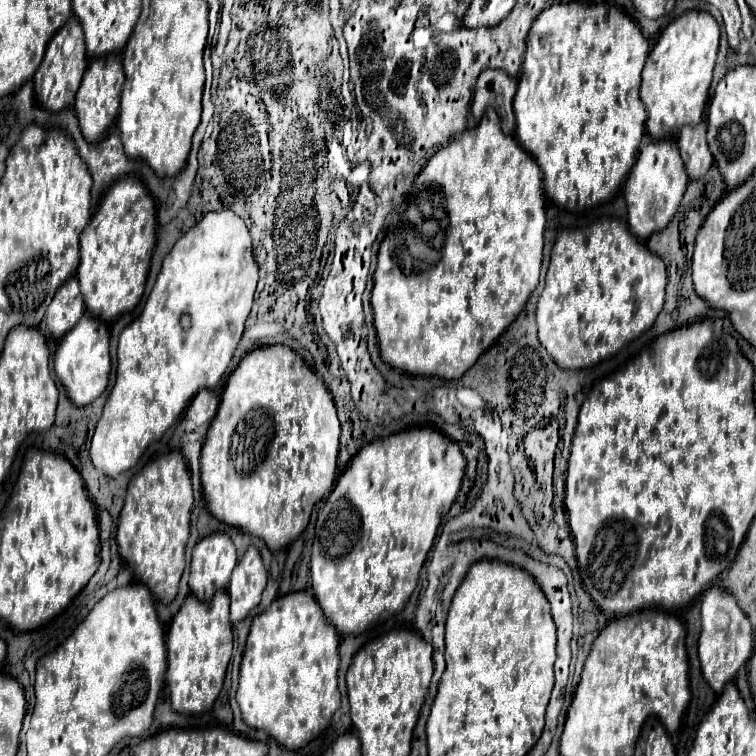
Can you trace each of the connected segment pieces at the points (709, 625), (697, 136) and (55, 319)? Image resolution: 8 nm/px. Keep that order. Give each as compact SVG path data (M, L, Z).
M713 586L703 594L701 602L703 602L703 606L701 606L703 628L701 628L701 636L699 636L699 660L701 660L703 676L707 678L709 686L717 694L721 694L725 684L731 682L735 678L735 674L739 672L739 668L751 658L753 630L751 630L749 618L737 606L737 600L733 598L733 594Z
M701 122L697 126L685 126L679 134L679 140L677 140L685 170L691 180L703 178L713 164L713 156L707 146L705 132L707 132L705 122Z
M71 276L61 288L59 294L55 294L47 316L45 326L51 338L61 340L85 314L85 304L79 292L79 282L75 276Z

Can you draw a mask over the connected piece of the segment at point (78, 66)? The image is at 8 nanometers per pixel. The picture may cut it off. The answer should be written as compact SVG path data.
M71 18L49 42L45 58L41 62L41 66L37 68L35 76L33 76L33 84L35 84L35 98L37 102L49 110L49 112L59 112L67 106L73 104L77 88L81 84L81 78L85 74L87 68L87 54L85 54L85 38L83 38L83 28L79 24L77 18Z

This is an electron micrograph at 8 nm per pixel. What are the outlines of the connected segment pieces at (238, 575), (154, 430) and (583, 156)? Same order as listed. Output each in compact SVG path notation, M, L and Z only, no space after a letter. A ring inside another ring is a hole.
M249 546L243 560L235 566L231 584L227 588L231 596L231 622L243 620L261 600L267 586L267 570L263 566L261 554L255 546Z
M233 210L205 214L203 220L191 226L177 240L173 250L163 260L163 268L141 316L119 336L117 382L107 398L91 440L91 458L97 470L109 478L115 478L133 468L149 442L161 438L183 414L187 402L201 388L213 388L219 382L241 340L245 320L251 312L257 280L259 270L251 250L249 228ZM183 316L189 316L189 326L181 324Z
M555 2L553 6L545 8L541 12L541 16L533 22L529 38L527 38L527 52L525 52L523 72L521 72L519 88L517 88L515 102L513 102L513 106L515 106L515 118L517 118L515 132L517 132L517 140L521 142L521 146L541 166L545 194L557 206L578 213L584 211L583 213L586 215L587 209L585 210L585 208L599 206L599 204L607 202L609 198L613 198L617 194L617 190L625 182L631 166L637 160L639 142L641 142L643 132L645 132L645 106L643 106L643 102L639 98L639 86L641 86L641 70L645 66L647 56L649 56L649 40L639 32L639 28L635 26L635 22L629 16L625 16L621 10L617 10L617 8L607 8L603 4L581 4L581 2L567 2L565 4L565 2Z

